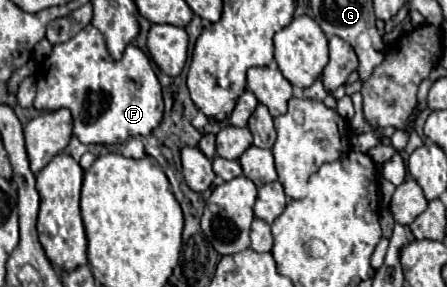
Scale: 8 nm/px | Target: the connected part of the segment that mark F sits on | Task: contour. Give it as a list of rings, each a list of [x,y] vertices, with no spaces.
[[[92,25],[84,27],[70,41],[56,45],[54,51],[44,59],[42,67],[38,69],[36,81],[38,81],[38,93],[34,99],[34,107],[38,111],[56,111],[60,107],[70,109],[74,117],[74,135],[86,145],[90,143],[120,145],[128,137],[150,135],[162,121],[162,113],[164,113],[162,87],[152,69],[150,59],[136,45],[128,45],[124,57],[120,61],[114,61],[106,51],[102,33]]]

